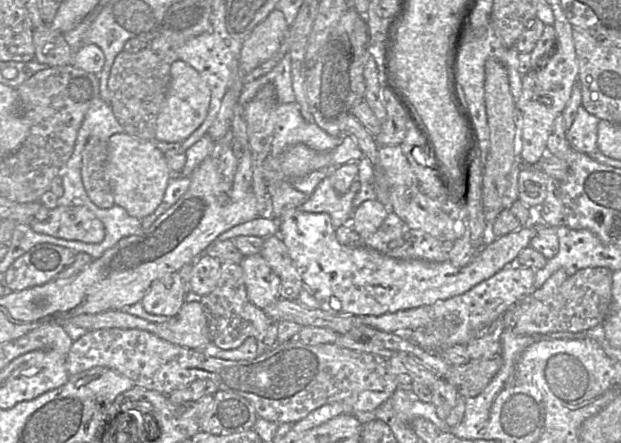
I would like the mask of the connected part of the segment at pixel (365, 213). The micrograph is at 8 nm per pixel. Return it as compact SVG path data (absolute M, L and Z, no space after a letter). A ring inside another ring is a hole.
M376 198L365 200L354 208L351 228L360 235L363 244L366 239L378 230L391 210L392 206L387 208Z

